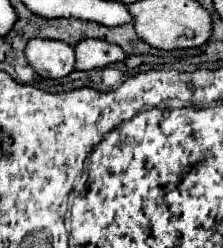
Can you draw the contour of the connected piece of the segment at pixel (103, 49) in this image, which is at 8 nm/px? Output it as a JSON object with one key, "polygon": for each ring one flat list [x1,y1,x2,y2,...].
{"polygon":[[86,38,74,46,76,56,76,70,92,70,92,68,104,68,108,64,114,64,118,60,124,60,126,54,116,46,108,44,104,40]]}

